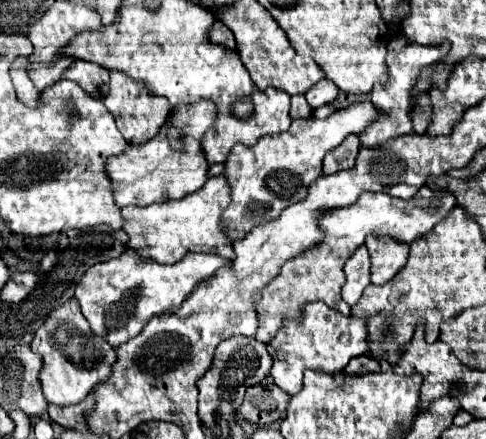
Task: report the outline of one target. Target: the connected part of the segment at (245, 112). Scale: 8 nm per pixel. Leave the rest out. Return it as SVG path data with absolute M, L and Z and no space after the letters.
M243 98L243 100L237 100L237 102L233 102L233 106L231 106L231 112L233 112L237 118L247 118L247 116L253 112L249 98Z

